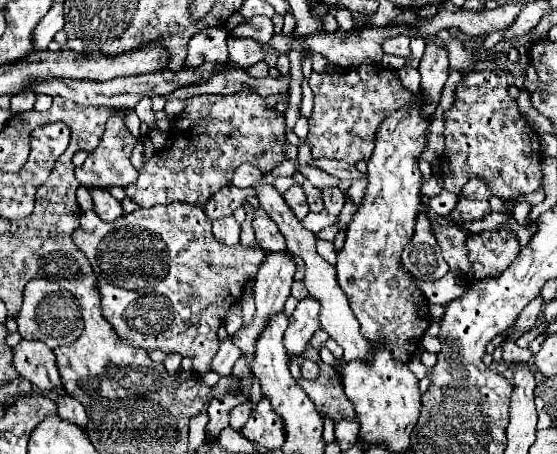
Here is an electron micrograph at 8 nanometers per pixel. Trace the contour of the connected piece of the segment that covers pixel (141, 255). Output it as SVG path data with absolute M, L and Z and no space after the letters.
M179 202L169 206L139 208L131 214L123 214L115 222L103 222L93 210L87 210L81 216L81 226L73 232L73 244L85 252L97 274L103 316L111 322L119 338L149 352L159 348L191 356L193 370L201 376L209 372L209 360L217 354L217 328L223 324L233 300L239 302L245 282L257 274L257 268L265 258L265 250L259 246L251 248L241 242L235 246L223 244L213 236L211 220L205 216L203 208Z

